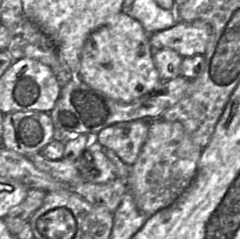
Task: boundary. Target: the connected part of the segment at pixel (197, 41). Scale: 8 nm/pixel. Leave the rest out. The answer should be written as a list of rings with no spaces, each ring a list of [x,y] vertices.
[[[177,20],[172,27],[149,36],[153,50],[172,49],[182,57],[204,55],[211,37],[211,28],[202,20]]]

